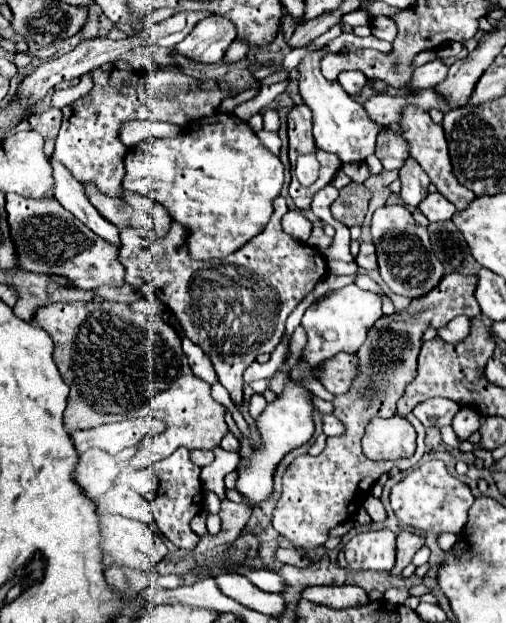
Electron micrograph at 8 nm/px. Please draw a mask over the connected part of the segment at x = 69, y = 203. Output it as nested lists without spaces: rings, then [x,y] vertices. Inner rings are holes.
[[[49,158],[49,164],[53,168],[53,178],[57,182],[57,200],[61,202],[63,208],[67,208],[75,218],[79,218],[85,226],[89,226],[97,236],[103,240],[119,246],[119,228],[111,222],[107,222],[95,206],[89,202],[83,184],[77,182],[67,168],[63,168],[61,162],[55,158]]]

